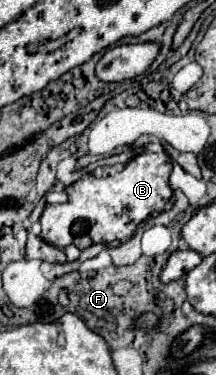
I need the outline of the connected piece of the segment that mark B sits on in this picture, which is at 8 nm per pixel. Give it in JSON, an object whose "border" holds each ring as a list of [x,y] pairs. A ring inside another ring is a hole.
{"border":[[[148,149],[124,165],[96,167],[94,171],[86,173],[78,185],[66,187],[66,193],[70,195],[68,203],[48,205],[44,209],[40,217],[42,239],[60,249],[66,245],[78,245],[80,249],[86,249],[86,239],[92,243],[130,239],[136,227],[144,223],[152,213],[162,211],[172,197],[172,189],[168,185],[170,171],[172,159],[164,151],[152,153]],[[76,223],[80,223],[80,227],[76,227]]]}

